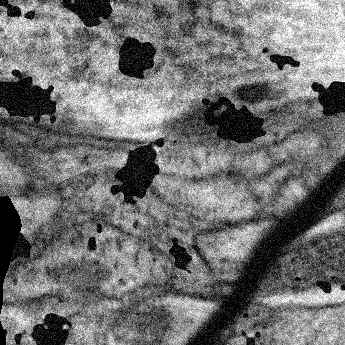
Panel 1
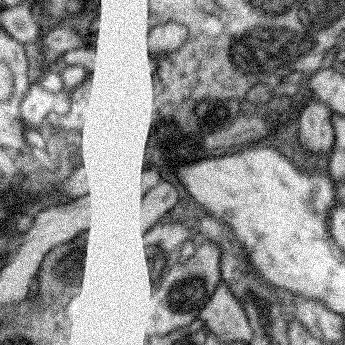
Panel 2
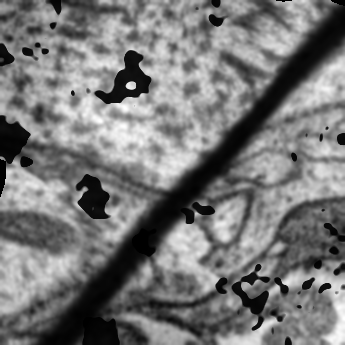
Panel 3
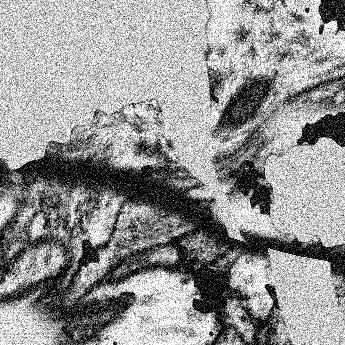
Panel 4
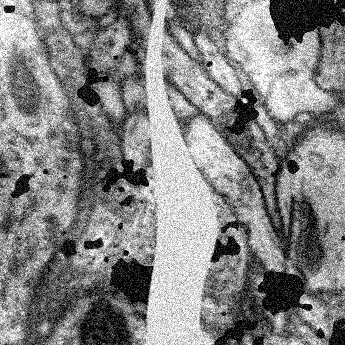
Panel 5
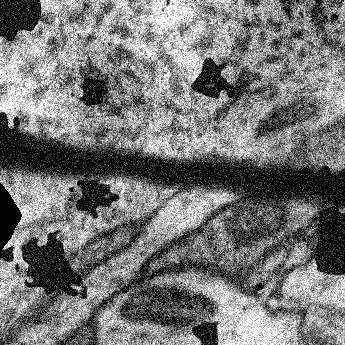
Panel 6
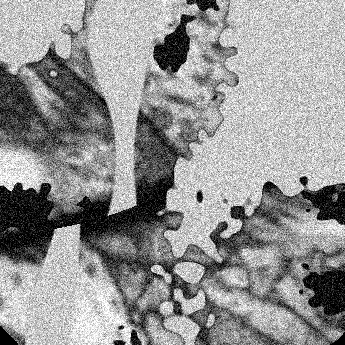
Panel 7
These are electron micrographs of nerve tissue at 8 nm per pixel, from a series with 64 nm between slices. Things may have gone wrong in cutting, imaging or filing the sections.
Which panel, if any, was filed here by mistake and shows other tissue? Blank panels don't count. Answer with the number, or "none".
2

